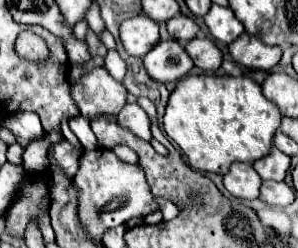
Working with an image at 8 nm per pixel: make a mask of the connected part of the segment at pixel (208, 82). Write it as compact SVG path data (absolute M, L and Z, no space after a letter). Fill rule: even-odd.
M187 75L173 89L163 129L187 155L195 171L225 175L233 161L253 163L269 153L273 135L279 129L281 113L273 101L265 99L261 85L251 77L219 77L219 75Z

